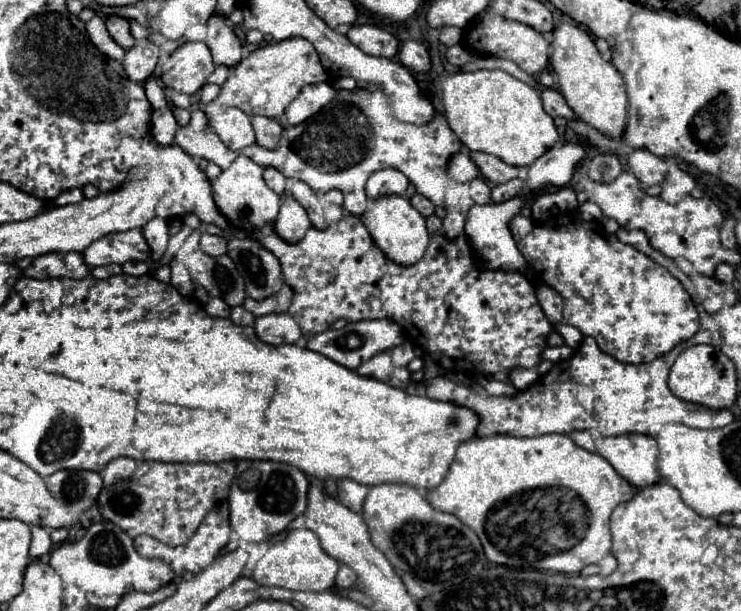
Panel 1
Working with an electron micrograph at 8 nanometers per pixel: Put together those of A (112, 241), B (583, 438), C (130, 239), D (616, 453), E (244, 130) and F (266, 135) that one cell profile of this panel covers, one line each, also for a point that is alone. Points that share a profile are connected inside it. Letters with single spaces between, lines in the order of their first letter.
A C
B
D
E
F

